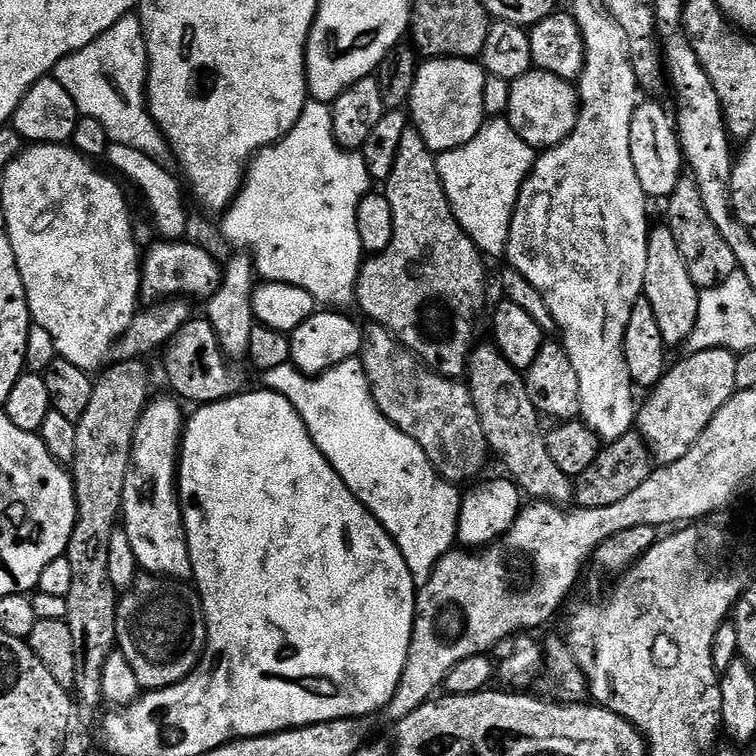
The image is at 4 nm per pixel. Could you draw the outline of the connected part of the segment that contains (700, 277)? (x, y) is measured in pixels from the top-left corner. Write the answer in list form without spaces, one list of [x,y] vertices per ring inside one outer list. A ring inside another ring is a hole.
[[[681,175],[678,186],[674,186],[666,204],[666,226],[674,234],[674,242],[678,242],[678,254],[682,254],[682,262],[686,262],[686,271],[696,287],[703,290],[726,282],[726,278],[738,270],[734,250],[722,242],[722,234],[718,234],[714,222],[710,222],[710,214],[706,214],[706,206],[702,206],[702,194],[698,194],[698,186],[691,175]]]

